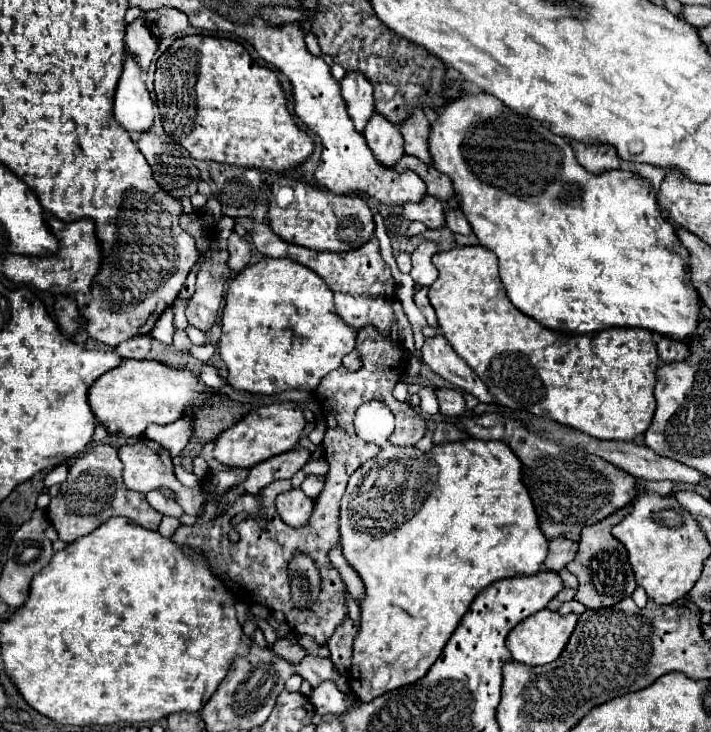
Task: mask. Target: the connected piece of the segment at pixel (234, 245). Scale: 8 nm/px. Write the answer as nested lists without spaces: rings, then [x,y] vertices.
[[[232,232],[228,238],[228,254],[230,254],[228,266],[234,272],[240,272],[250,260],[250,242],[246,238],[242,238],[240,234]]]

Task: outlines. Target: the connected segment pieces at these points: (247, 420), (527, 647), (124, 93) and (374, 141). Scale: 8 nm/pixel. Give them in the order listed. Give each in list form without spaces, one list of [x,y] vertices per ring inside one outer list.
[[[296,402],[258,406],[252,412],[248,412],[236,426],[228,428],[224,434],[220,434],[216,438],[214,458],[230,468],[232,466],[252,468],[276,454],[284,454],[284,452],[292,450],[298,444],[304,426],[306,426],[306,420]]]
[[[548,608],[540,610],[540,612],[528,616],[526,620],[522,620],[520,624],[516,624],[512,628],[512,632],[506,638],[506,646],[508,646],[508,650],[516,662],[522,662],[528,666],[548,664],[560,656],[562,648],[566,646],[566,640],[570,638],[570,634],[576,626],[576,620],[578,620],[578,616],[574,616],[574,614],[562,616],[558,612],[550,612]]]
[[[128,54],[124,72],[116,88],[114,118],[132,138],[150,132],[154,122],[154,102],[150,98],[150,92],[146,90],[142,70],[132,54]]]
[[[374,112],[364,128],[366,142],[374,152],[376,160],[384,166],[394,166],[396,160],[404,154],[404,138],[398,128],[386,120],[380,112]]]

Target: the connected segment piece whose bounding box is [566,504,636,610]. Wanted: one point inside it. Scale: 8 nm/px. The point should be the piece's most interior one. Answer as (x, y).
(602, 568)

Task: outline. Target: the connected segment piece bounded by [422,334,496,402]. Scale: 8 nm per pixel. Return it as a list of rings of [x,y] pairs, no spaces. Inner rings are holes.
[[[442,334],[426,338],[424,348],[422,348],[422,360],[436,374],[440,374],[448,382],[460,386],[464,392],[474,394],[480,402],[496,402],[488,394],[488,388],[478,380],[478,376],[474,376],[470,366],[458,354],[454,354],[454,348],[450,344],[446,344]]]

